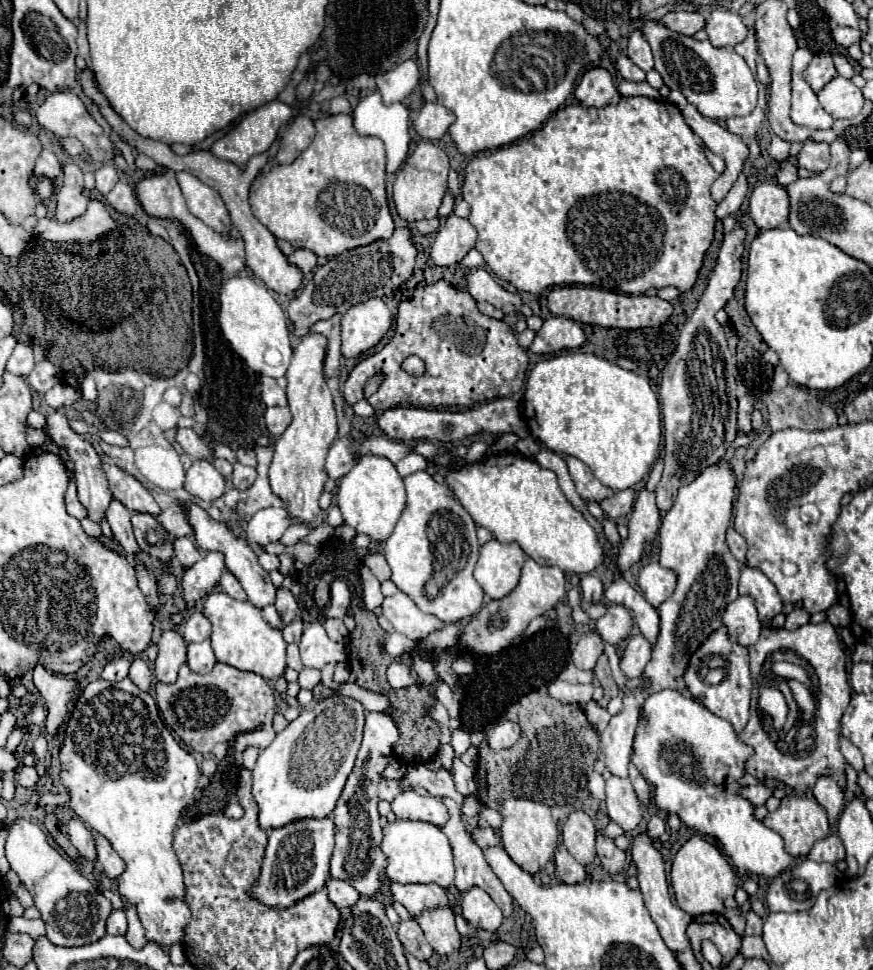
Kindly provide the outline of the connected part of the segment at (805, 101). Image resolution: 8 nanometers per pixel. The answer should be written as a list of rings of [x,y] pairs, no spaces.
[[[802,47],[794,53],[792,63],[792,121],[810,129],[828,129],[834,119],[824,111],[812,87],[804,81],[804,71],[812,61],[812,53]]]

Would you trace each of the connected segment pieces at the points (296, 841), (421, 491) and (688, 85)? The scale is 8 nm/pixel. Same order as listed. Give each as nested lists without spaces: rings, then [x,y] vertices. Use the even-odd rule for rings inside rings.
[[[332,815],[324,819],[298,819],[284,827],[272,829],[268,833],[262,873],[256,887],[252,887],[252,897],[260,899],[270,907],[288,907],[296,903],[296,899],[302,899],[304,895],[322,889],[328,879],[334,831],[336,825]]]
[[[426,471],[412,473],[404,479],[406,485],[406,509],[402,511],[394,533],[384,543],[384,555],[392,569],[392,581],[400,591],[404,591],[424,613],[436,615],[444,623],[456,623],[460,619],[470,619],[482,607],[484,591],[474,579],[474,565],[478,561],[480,545],[476,539],[476,523],[466,513],[466,509],[452,497],[444,483],[436,483]]]
[[[642,21],[640,31],[652,47],[654,69],[662,75],[664,83],[670,89],[682,91],[688,103],[692,103],[704,117],[728,119],[734,115],[748,115],[756,107],[756,79],[746,61],[736,55],[732,47],[714,47],[710,41],[698,41],[676,33],[660,21]]]

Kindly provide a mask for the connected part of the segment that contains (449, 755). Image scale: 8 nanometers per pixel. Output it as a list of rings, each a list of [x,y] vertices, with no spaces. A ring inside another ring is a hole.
[[[440,744],[440,747],[438,748],[437,754],[442,759],[443,767],[448,769],[452,774],[454,772],[453,769],[453,758],[454,758],[454,750],[450,744]]]

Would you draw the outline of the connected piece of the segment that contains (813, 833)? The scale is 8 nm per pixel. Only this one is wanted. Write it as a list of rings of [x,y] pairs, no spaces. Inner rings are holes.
[[[802,795],[784,797],[780,807],[768,813],[762,823],[782,835],[786,851],[794,857],[806,857],[812,843],[830,831],[824,807]]]

